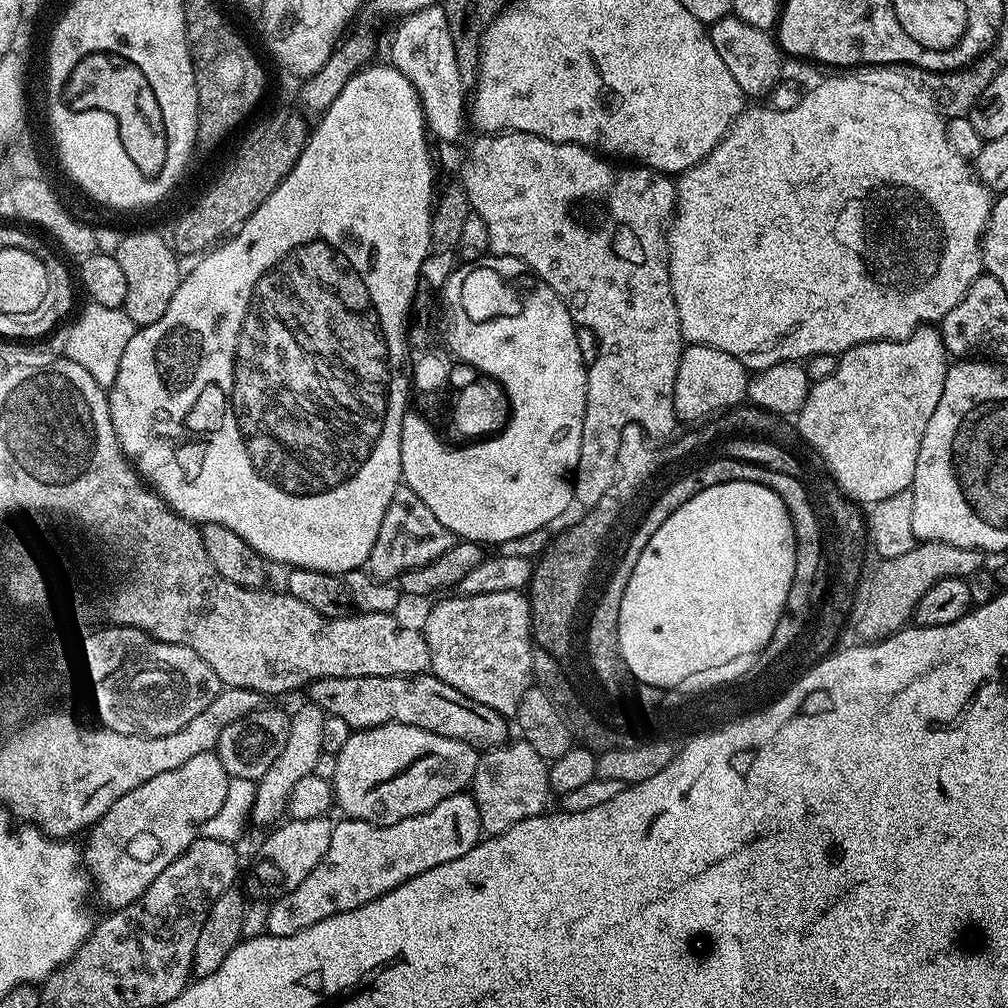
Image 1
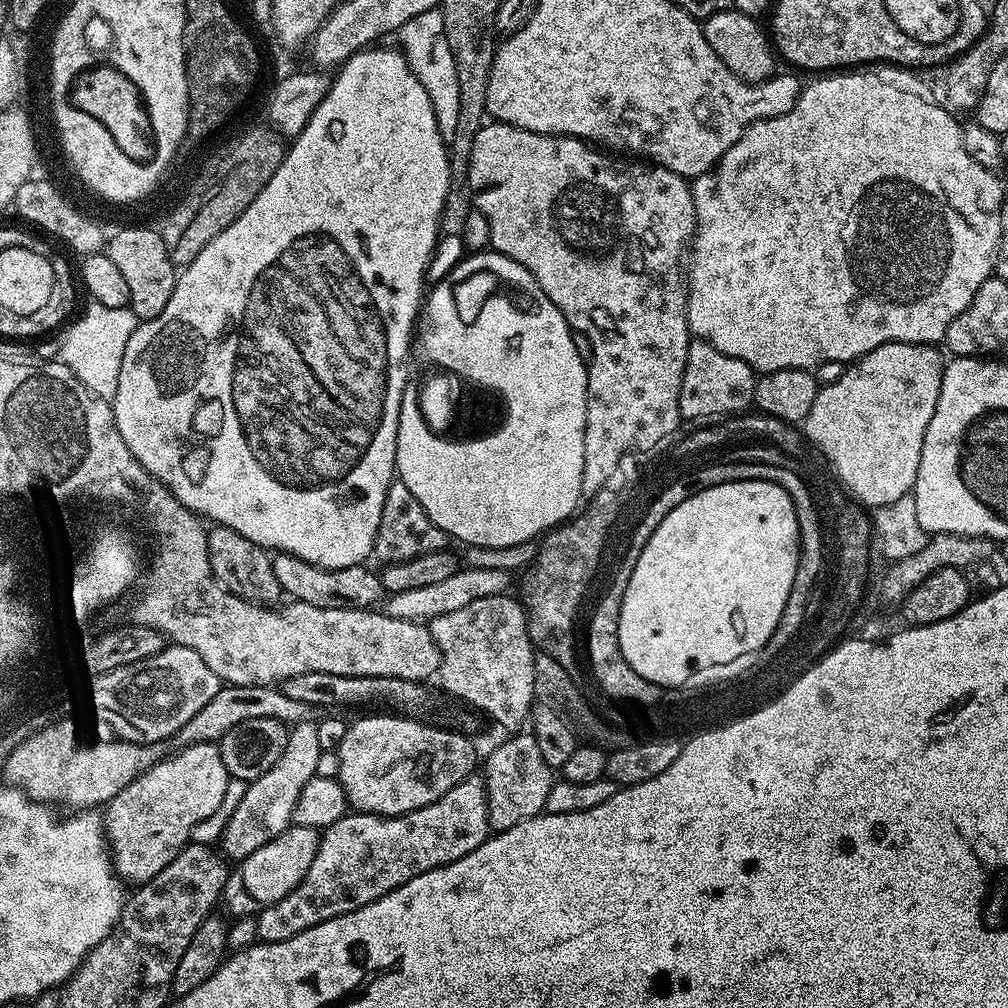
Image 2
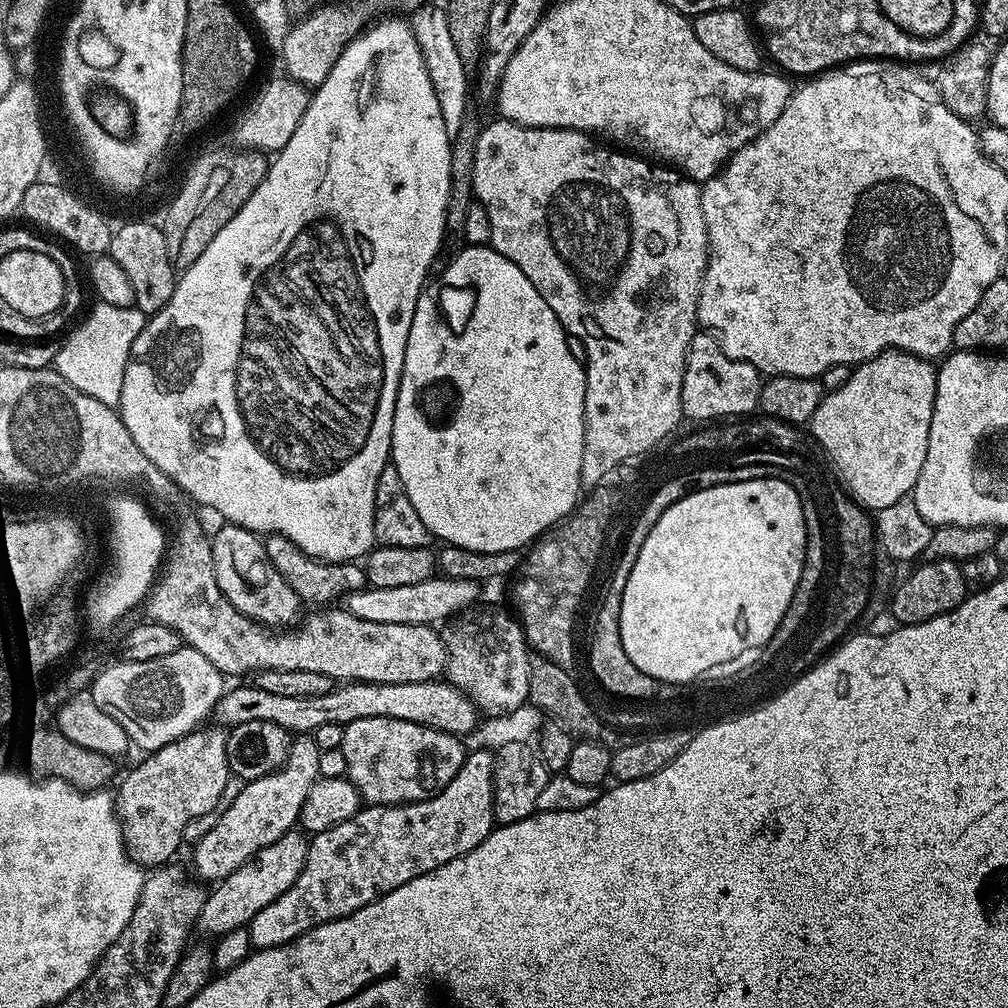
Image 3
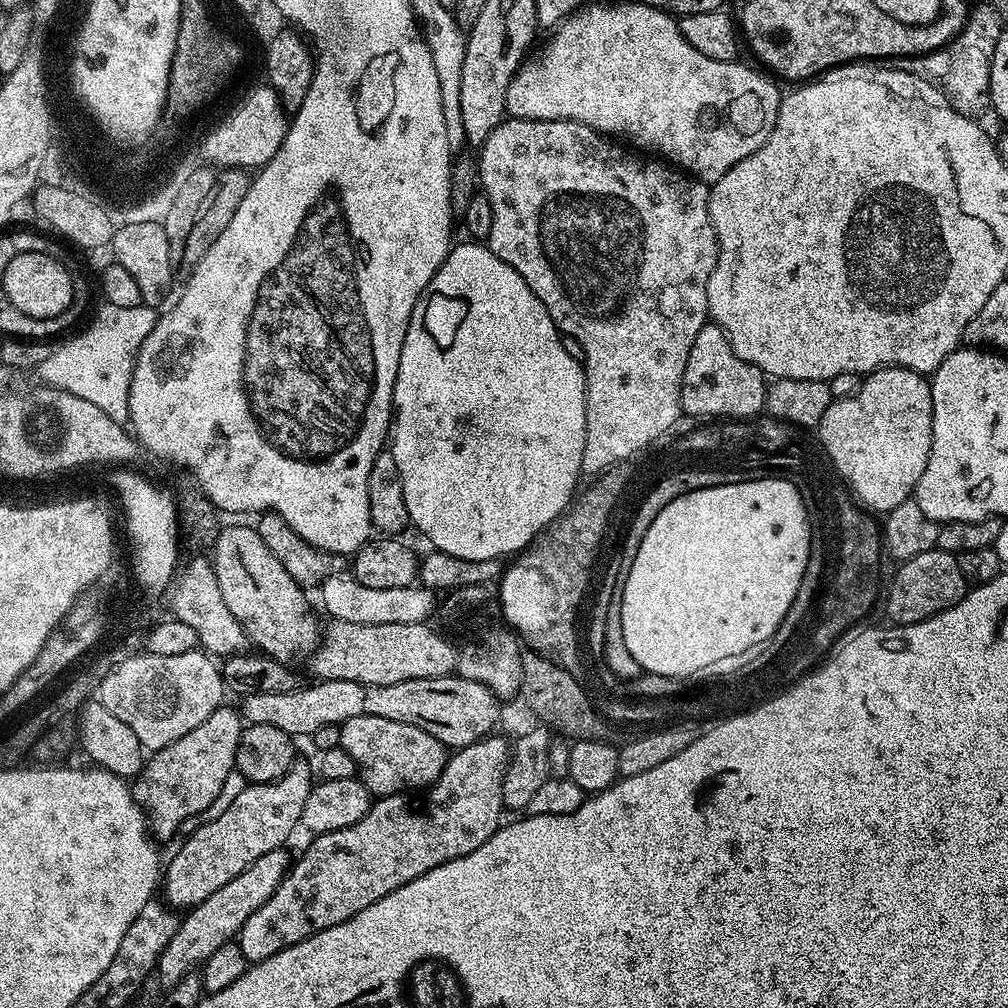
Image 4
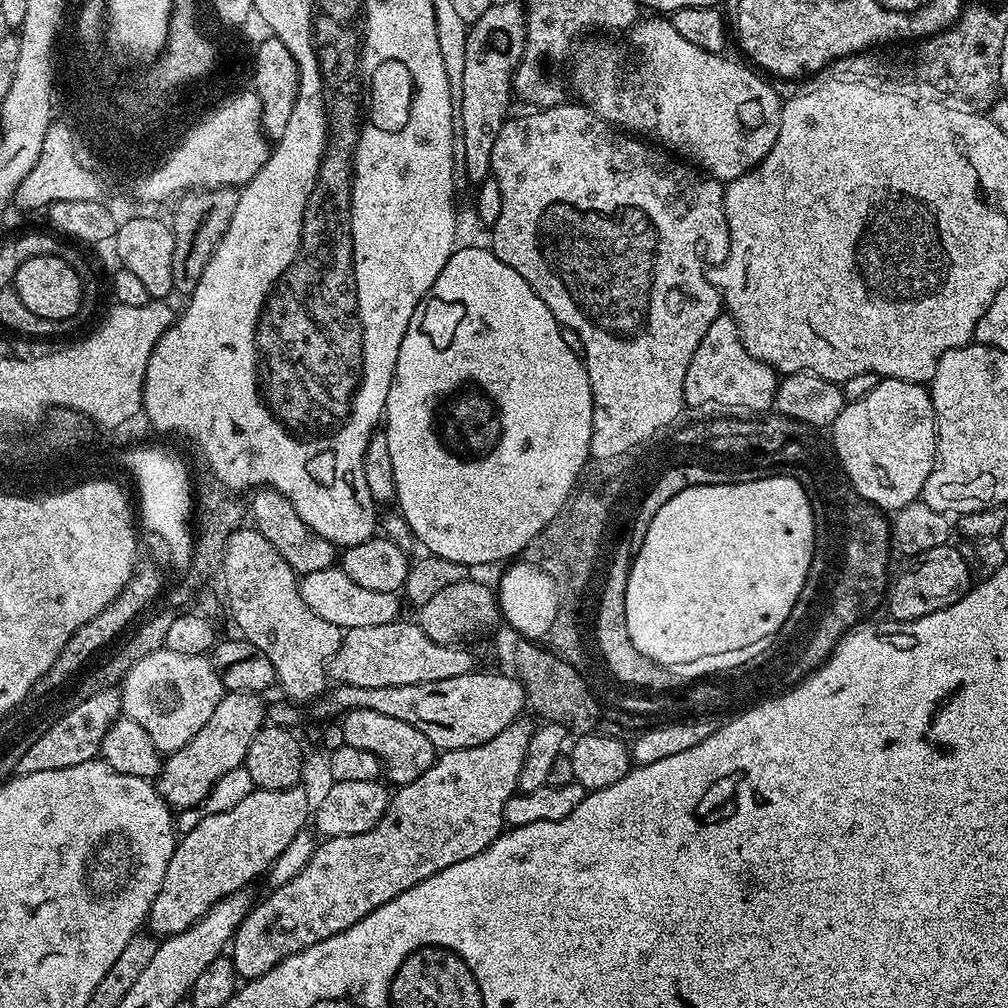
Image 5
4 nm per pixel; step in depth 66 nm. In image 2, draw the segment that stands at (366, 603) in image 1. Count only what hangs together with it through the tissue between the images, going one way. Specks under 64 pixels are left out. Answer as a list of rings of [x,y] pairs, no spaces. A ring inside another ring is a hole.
[[[280,550],[272,556],[274,576],[278,578],[281,591],[293,601],[301,600],[319,608],[369,608],[385,599],[386,593],[380,581],[379,571],[371,572],[364,564],[345,568],[320,568],[317,564],[292,556]]]

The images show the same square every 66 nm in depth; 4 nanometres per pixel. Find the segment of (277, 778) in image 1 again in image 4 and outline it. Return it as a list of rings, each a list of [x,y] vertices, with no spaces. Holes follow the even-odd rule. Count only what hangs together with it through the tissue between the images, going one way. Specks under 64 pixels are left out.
[[[301,762],[293,763],[292,769],[277,780],[271,780],[268,784],[248,784],[244,789],[236,792],[234,802],[230,802],[230,810],[218,814],[213,820],[205,819],[198,826],[198,830],[187,833],[183,838],[184,845],[172,856],[172,861],[167,861],[166,871],[162,876],[162,896],[173,909],[191,910],[201,904],[214,890],[222,890],[230,878],[238,878],[242,870],[246,870],[258,858],[264,854],[270,854],[270,850],[285,847],[292,836],[292,831],[298,828],[302,818],[302,810],[306,806],[306,798],[310,798],[314,787],[312,772]]]

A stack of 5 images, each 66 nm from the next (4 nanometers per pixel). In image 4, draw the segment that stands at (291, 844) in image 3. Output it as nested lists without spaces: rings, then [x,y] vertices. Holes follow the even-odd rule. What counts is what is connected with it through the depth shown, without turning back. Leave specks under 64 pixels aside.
[[[287,847],[270,850],[270,854],[264,854],[258,858],[258,862],[251,864],[238,878],[230,878],[222,890],[214,890],[210,898],[206,898],[201,904],[196,905],[187,913],[188,916],[176,925],[174,938],[166,946],[166,950],[160,955],[156,963],[156,972],[160,976],[160,984],[164,990],[171,989],[184,976],[191,976],[218,950],[218,946],[233,943],[239,937],[242,926],[258,906],[262,906],[288,875],[290,859],[288,860]]]

